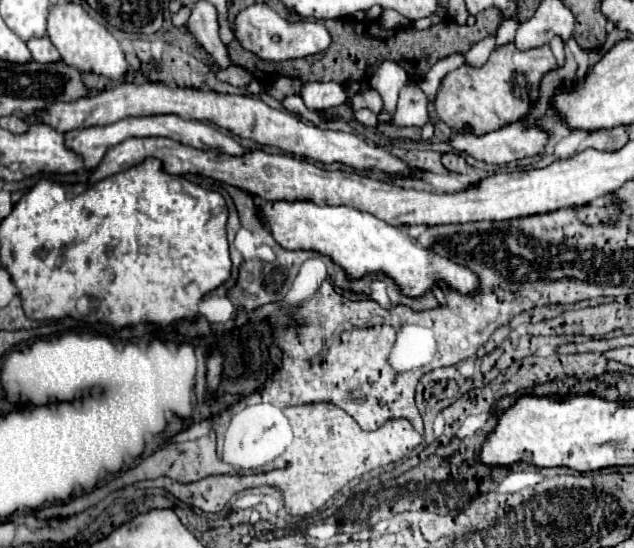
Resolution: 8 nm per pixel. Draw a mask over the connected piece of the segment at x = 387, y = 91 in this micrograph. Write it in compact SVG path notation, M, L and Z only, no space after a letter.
M384 60L380 66L378 66L378 70L376 70L376 74L368 80L368 84L374 88L374 90L378 90L380 92L380 96L382 96L382 100L384 100L384 112L382 114L378 114L378 118L380 118L380 122L384 122L384 120L388 120L392 114L394 114L394 108L396 108L396 100L398 100L398 92L400 92L400 88L406 84L406 72L404 72L404 68L398 64L398 62L394 62L394 60Z

